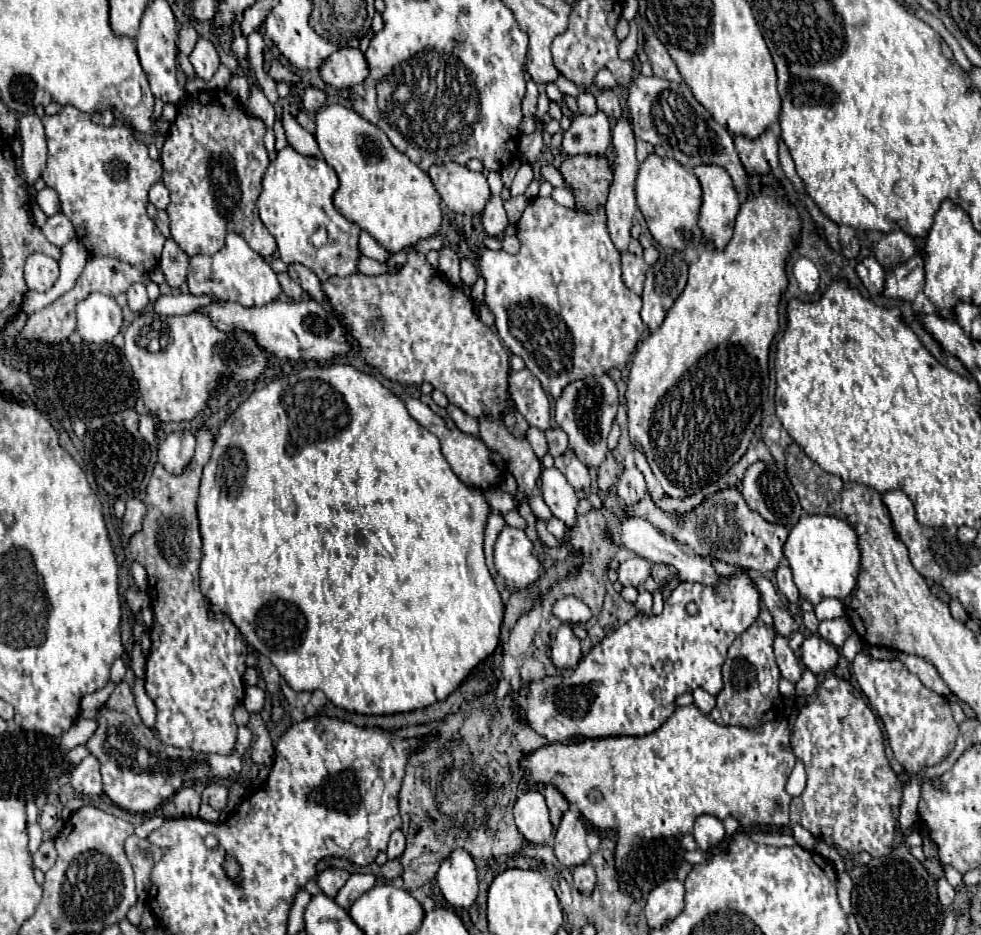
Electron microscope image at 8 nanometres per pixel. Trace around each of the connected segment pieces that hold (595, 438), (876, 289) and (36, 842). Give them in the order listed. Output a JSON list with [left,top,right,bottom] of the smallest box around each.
[[555,376,617,468],[855,254,885,294],[27,823,43,854]]

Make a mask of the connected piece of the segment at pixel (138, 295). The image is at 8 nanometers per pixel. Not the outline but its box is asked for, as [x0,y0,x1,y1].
[127,282,149,314]

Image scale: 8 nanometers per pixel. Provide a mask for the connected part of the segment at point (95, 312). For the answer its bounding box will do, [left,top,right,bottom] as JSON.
[77,292,123,344]

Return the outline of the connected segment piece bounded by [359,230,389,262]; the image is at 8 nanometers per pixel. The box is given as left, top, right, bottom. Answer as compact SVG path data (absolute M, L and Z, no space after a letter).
M361 230L361 234L359 234L359 250L361 250L361 254L365 254L373 260L379 260L379 262L385 262L389 258L389 252L377 240L373 240L365 230Z

